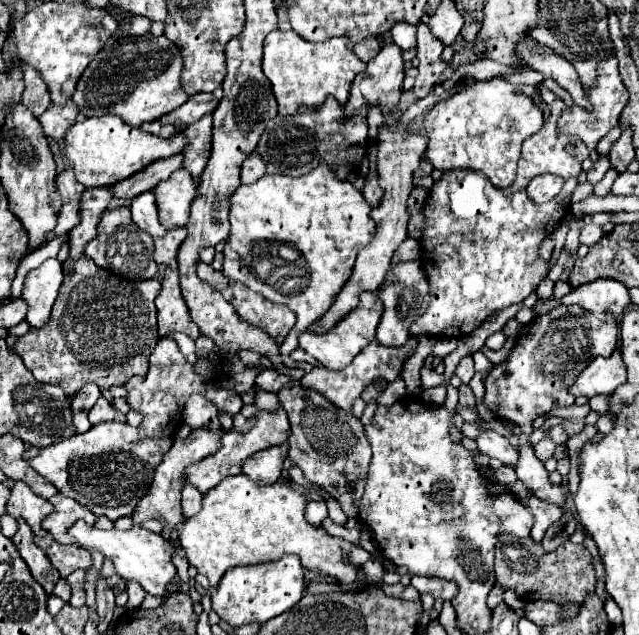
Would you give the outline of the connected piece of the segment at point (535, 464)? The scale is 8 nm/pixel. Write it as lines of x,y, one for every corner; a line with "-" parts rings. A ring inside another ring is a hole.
559,305
545,315
537,315
531,323
523,325
517,335
515,351
501,365
495,365
485,379
485,405
497,415
497,419
515,423
521,427
519,451
521,463
517,463
517,479
533,491
535,497
559,507
565,505
567,493
561,485
549,481
549,473
537,459
529,435
533,433
533,421
557,407
575,403
569,393
569,385
577,379
577,373
585,369
593,357
609,357
617,349
617,323
613,317
599,319
579,307

